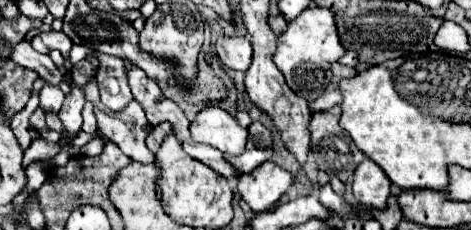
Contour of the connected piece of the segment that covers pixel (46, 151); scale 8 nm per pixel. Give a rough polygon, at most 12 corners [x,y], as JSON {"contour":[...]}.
{"contour":[[33,140],[23,157],[23,166],[49,161],[59,153],[59,142]]}

